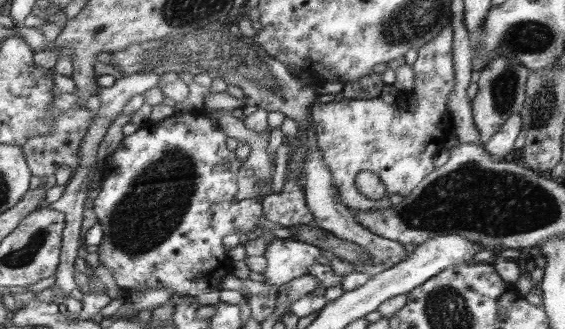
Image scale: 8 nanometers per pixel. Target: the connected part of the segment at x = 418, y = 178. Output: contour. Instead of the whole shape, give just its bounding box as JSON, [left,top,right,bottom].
[310,25,454,210]

